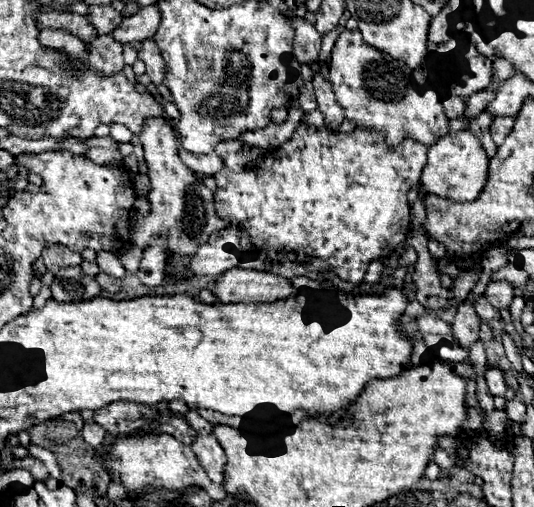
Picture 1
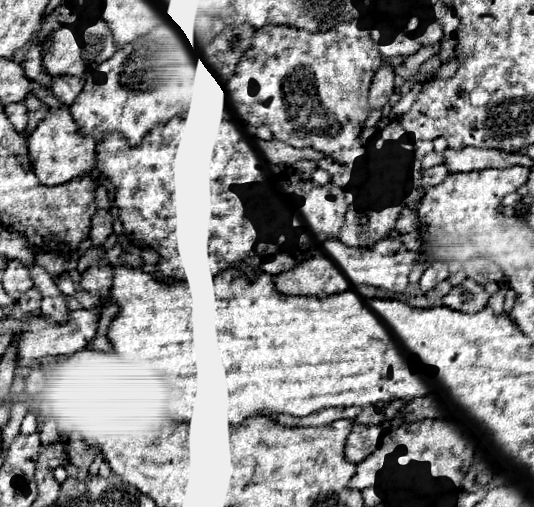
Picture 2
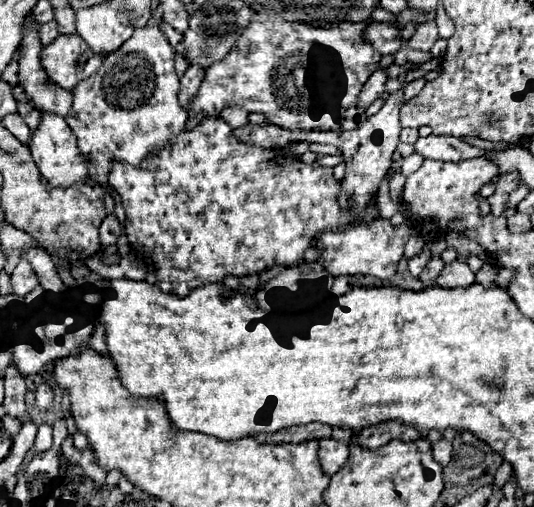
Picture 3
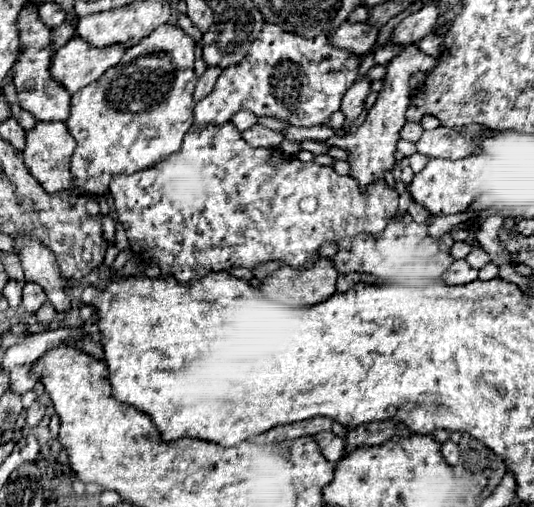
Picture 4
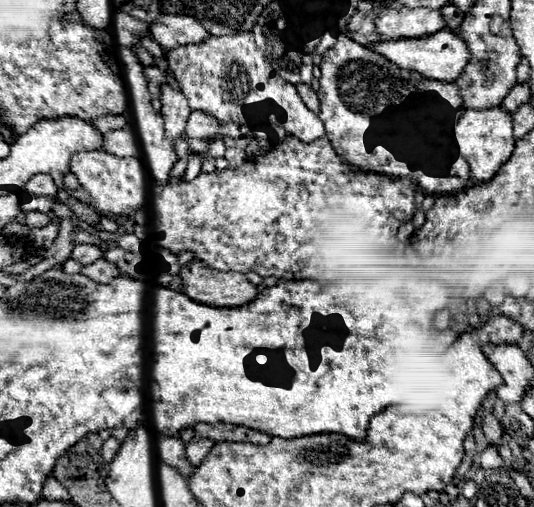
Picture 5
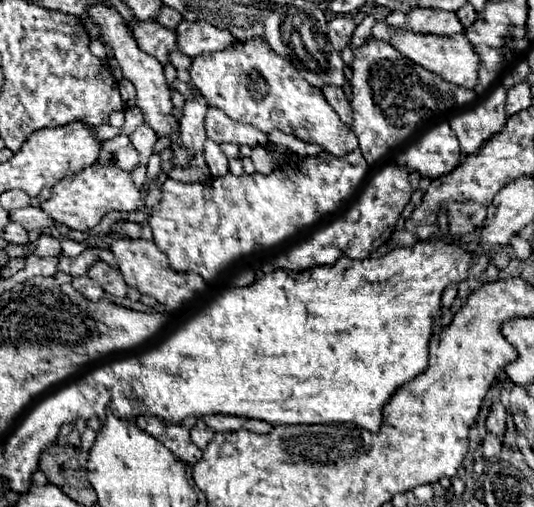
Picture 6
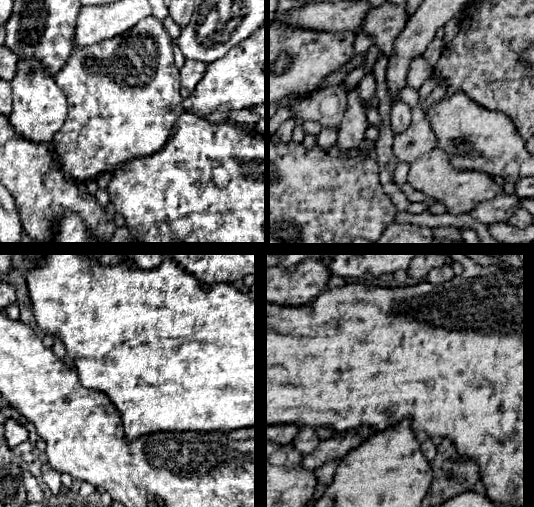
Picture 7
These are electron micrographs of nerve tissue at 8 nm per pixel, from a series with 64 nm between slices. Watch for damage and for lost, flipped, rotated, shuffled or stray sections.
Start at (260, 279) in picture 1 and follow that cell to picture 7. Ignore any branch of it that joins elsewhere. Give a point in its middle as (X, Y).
(298, 286)

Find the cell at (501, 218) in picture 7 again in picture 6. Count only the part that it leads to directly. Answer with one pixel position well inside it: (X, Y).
(32, 219)

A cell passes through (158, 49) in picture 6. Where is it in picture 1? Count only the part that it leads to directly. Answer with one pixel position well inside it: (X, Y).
(106, 19)

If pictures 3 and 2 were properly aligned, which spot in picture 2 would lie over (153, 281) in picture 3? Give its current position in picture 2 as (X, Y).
(154, 267)

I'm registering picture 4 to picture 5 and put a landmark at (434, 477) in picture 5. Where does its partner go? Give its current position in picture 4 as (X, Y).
(85, 474)

